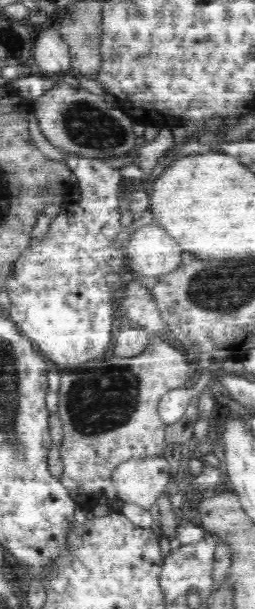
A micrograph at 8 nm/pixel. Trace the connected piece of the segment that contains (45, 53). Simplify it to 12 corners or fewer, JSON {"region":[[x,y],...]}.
{"region":[[55,27],[35,36],[44,76],[71,69],[69,45]]}

